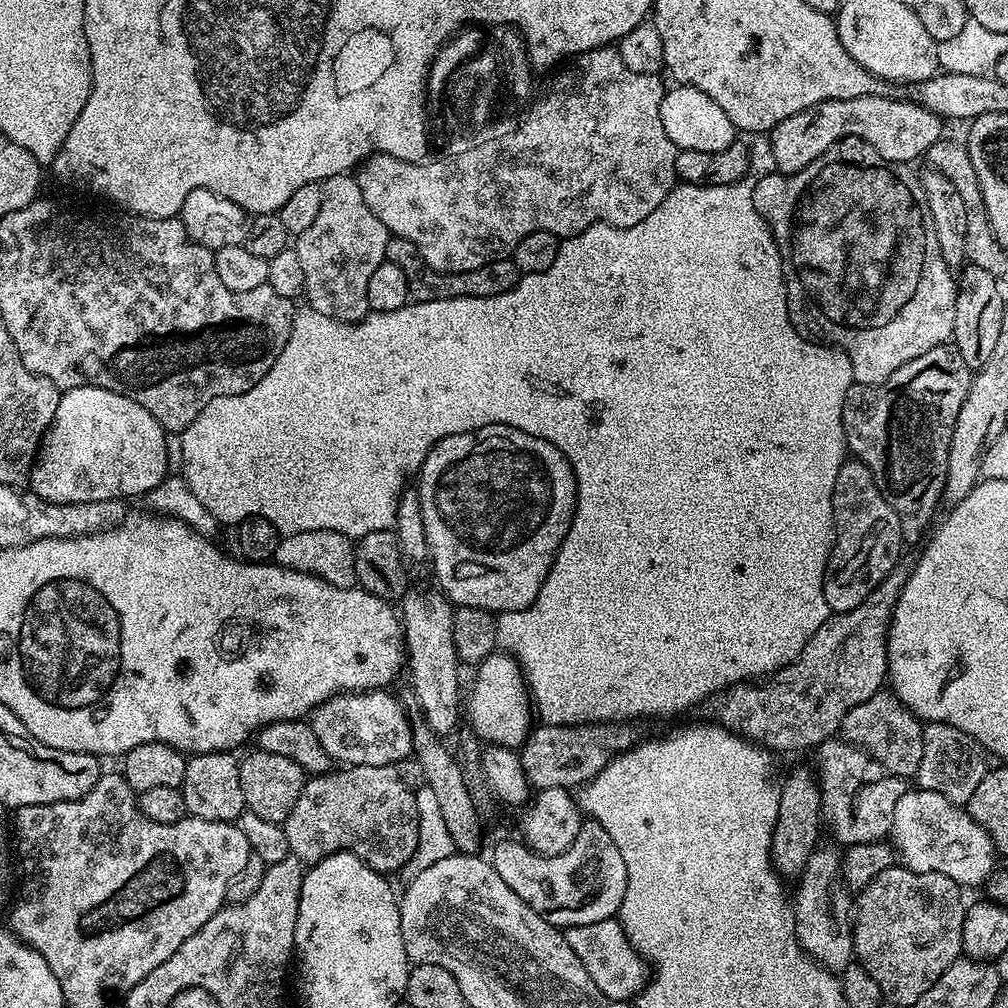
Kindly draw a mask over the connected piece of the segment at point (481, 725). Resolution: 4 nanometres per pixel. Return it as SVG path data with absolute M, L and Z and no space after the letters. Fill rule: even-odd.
M497 650L482 661L475 669L476 689L472 697L466 700L466 720L469 720L471 731L488 744L501 744L502 747L519 749L528 739L530 729L534 722L534 701L528 691L528 681L524 679L524 669L516 661L515 656Z

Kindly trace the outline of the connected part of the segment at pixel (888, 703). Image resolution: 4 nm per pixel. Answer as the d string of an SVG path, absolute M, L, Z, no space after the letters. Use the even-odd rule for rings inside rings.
M888 690L875 692L866 702L853 703L842 718L839 731L849 744L860 748L869 757L872 756L885 768L889 776L903 778L915 777L922 762L924 745L924 724L920 717L905 708L900 697Z

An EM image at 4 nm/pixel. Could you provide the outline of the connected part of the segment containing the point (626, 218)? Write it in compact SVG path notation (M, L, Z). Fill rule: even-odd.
M605 46L584 52L571 61L570 76L568 76L568 80L574 80L572 82L572 98L570 98L574 102L574 146L568 146L568 152L566 152L568 160L544 160L544 168L536 168L536 184L514 184L514 192L498 192L498 196L496 194L490 194L490 196L488 194L486 196L466 194L468 188L462 186L460 180L454 180L450 174L444 174L446 170L438 170L438 176L432 176L430 167L424 162L402 162L379 154L372 154L359 165L358 171L355 173L358 186L362 190L362 198L366 198L366 206L370 206L370 210L374 210L376 217L383 222L392 236L401 236L410 242L414 242L414 246L417 252L420 253L421 258L424 259L425 264L435 272L469 272L478 266L488 264L492 260L507 257L516 249L518 242L522 242L522 238L526 238L526 234L531 232L559 233L561 231L560 227L564 224L563 218L560 217L564 212L564 192L576 192L576 197L572 200L571 231L573 233L584 232L591 224L601 222L613 224L616 228L629 228L638 222L642 222L650 214L654 214L654 210L658 210L660 203L672 193L673 188L677 187L678 184L676 179L676 154L678 149L674 142L670 142L660 117L662 98L666 91L666 84L663 84L660 79L659 75L634 74L634 70L630 70L630 66L626 66L626 62L622 62L620 53L615 47Z

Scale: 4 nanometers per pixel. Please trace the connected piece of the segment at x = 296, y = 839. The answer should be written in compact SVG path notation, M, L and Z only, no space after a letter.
M354 764L305 779L302 794L283 823L291 855L311 866L335 852L353 852L376 872L399 873L419 844L416 793L408 789L400 770L391 764Z

